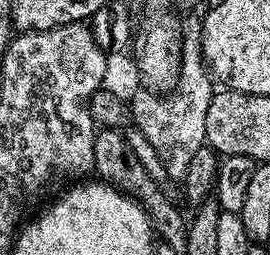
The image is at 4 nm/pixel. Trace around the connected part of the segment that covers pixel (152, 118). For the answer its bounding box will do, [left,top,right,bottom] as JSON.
[130,20,213,182]

